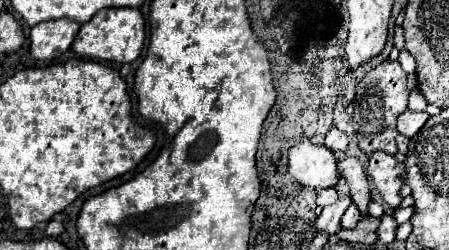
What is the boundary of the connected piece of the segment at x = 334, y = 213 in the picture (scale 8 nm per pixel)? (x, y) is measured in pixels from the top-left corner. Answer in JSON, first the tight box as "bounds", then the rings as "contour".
{"bounds":[315,196,351,234],"contour":[[[341,196],[341,198],[337,198],[335,204],[325,206],[323,212],[321,212],[321,216],[315,222],[315,228],[319,232],[335,234],[341,228],[341,216],[349,208],[349,204],[351,204],[351,196]]]}

